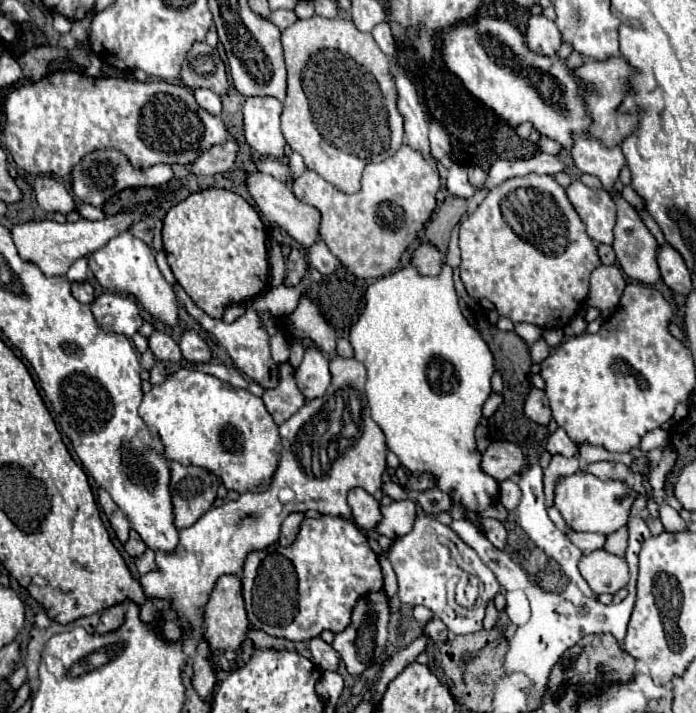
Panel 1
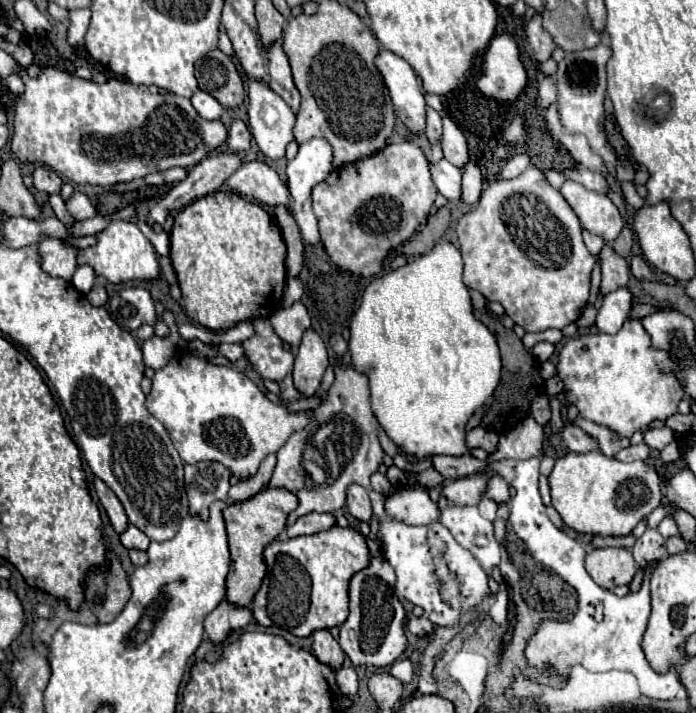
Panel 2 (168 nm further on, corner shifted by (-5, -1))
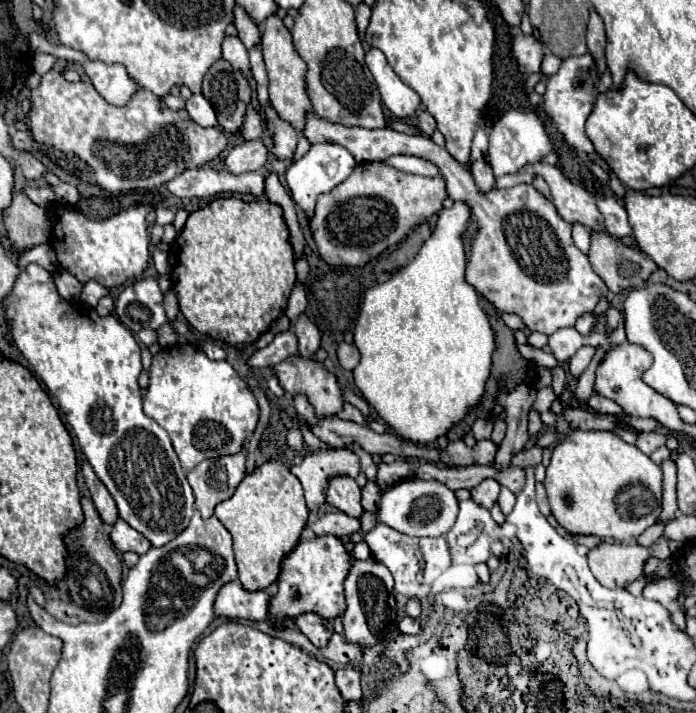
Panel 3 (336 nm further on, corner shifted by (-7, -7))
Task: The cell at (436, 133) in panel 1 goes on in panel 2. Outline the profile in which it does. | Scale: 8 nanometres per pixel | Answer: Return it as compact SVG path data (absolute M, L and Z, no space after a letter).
M428 107L428 123L426 123L426 137L428 141L434 145L434 143L440 143L442 141L442 117L438 111L434 111L432 107Z

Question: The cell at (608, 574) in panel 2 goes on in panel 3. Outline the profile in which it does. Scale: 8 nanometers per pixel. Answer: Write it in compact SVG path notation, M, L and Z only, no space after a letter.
M660 537L650 547L602 541L598 547L588 551L588 565L600 585L616 589L636 581L644 573L644 563L650 557L662 561L672 557L666 537Z

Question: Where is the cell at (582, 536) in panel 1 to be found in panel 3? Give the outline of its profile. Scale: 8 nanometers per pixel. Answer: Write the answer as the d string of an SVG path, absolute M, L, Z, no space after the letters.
M536 483L536 501L538 501L538 507L544 515L550 515L550 505L548 505L548 499L546 499L546 489L542 483Z

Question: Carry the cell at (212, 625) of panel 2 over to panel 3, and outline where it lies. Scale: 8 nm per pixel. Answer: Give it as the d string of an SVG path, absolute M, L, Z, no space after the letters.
M230 581L218 591L214 613L228 619L262 621L268 615L270 599L268 591L246 591L240 581Z

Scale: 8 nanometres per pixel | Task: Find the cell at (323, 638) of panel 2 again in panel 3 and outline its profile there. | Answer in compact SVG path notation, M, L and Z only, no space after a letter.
M302 613L302 615L294 617L292 623L294 623L316 647L324 647L324 645L328 643L328 639L332 637L332 633L334 633L330 621L326 621L326 619L320 617L318 613Z

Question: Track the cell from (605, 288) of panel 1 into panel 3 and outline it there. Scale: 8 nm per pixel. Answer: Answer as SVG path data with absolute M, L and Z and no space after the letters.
M590 231L590 237L592 237L592 245L590 245L590 251L588 251L590 265L592 265L594 273L604 279L604 283L608 285L608 289L612 293L622 293L626 289L640 287L648 281L648 277L654 271L658 271L658 265L646 253L624 245L620 239L612 237L608 231Z

